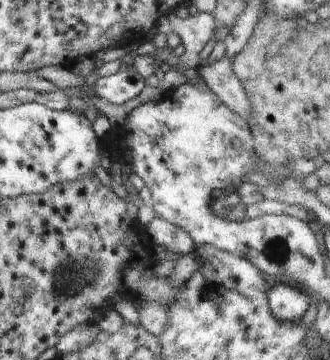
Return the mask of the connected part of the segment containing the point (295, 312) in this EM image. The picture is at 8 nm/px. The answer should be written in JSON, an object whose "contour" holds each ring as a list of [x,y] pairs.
{"contour":[[[276,282],[267,292],[269,309],[283,321],[300,321],[310,306],[310,296],[299,288]]]}

